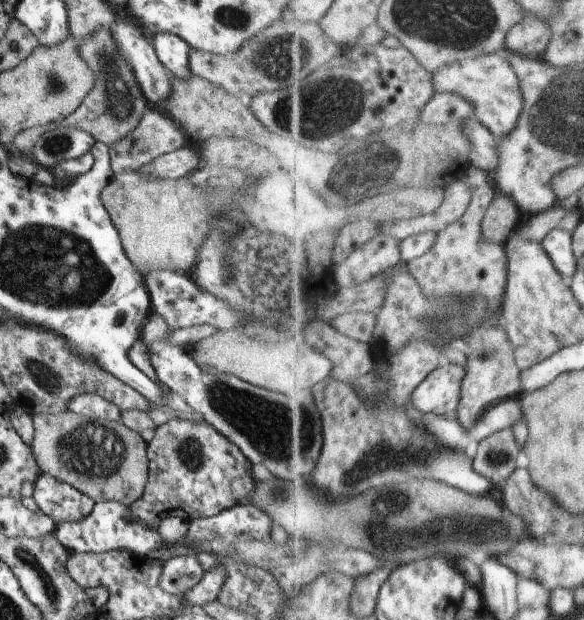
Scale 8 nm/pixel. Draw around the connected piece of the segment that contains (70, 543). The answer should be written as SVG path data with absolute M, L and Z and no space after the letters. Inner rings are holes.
M115 500L94 504L87 517L73 522L58 522L54 525L54 536L71 553L101 553L109 550L127 550L145 556L151 550L158 550L179 540L188 541L188 522L171 516L160 521L155 530L147 528L139 520L130 517L127 506Z

